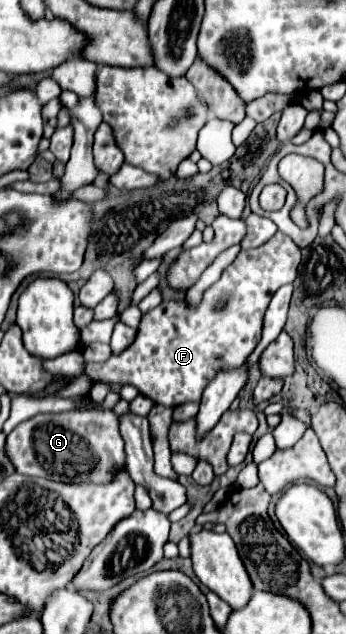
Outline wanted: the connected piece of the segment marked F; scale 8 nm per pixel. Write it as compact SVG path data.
M278 231L268 243L256 249L240 251L234 263L224 269L220 281L216 281L210 289L204 291L204 299L196 309L190 309L184 301L166 301L142 315L136 341L120 355L112 355L106 363L88 363L86 375L90 377L90 381L112 381L120 385L130 383L138 387L140 393L152 399L156 405L164 405L170 409L180 407L184 403L200 403L202 389L206 389L206 383L210 383L218 371L238 369L238 365L244 365L248 355L256 349L262 337L262 319L268 309L268 303L282 285L292 283L296 279L298 265L300 247L294 245L290 237Z

